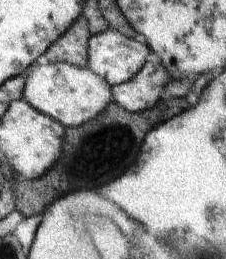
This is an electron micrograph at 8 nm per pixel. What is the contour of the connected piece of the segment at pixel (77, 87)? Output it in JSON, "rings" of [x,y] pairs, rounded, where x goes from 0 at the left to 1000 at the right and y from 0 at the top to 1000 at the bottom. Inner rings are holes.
{"rings":[[[217,239],[111,278],[111,332],[97,378],[173,432],[239,456],[288,494],[350,486],[412,463],[504,386],[491,332],[412,274],[354,266],[305,243]]]}

